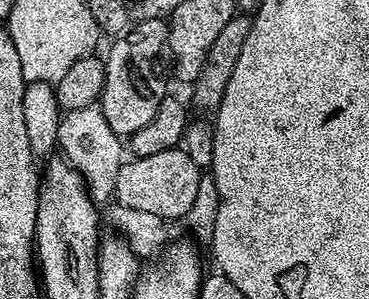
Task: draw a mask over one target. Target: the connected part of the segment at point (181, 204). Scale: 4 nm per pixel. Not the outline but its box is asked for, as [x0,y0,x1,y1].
[115,146,204,221]

